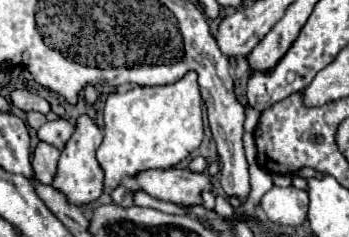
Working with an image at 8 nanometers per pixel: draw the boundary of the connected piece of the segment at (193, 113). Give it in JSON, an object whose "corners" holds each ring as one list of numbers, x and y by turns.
{"corners":[[187,72,185,78,171,86,137,86,135,90,109,94,103,118,105,138,97,150,97,160,105,172,105,188,115,190,125,176,133,178,145,170,175,168,203,140,197,76,195,72]]}

